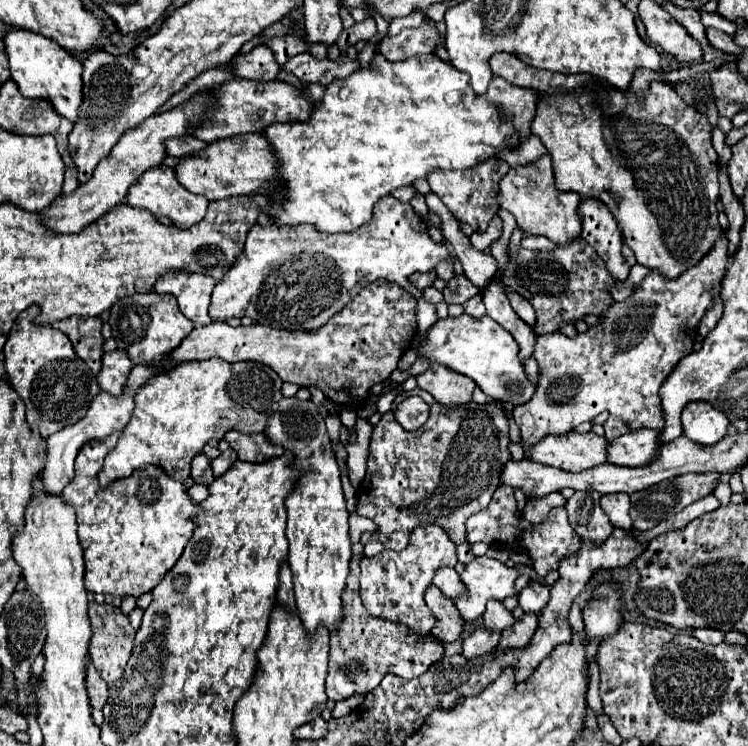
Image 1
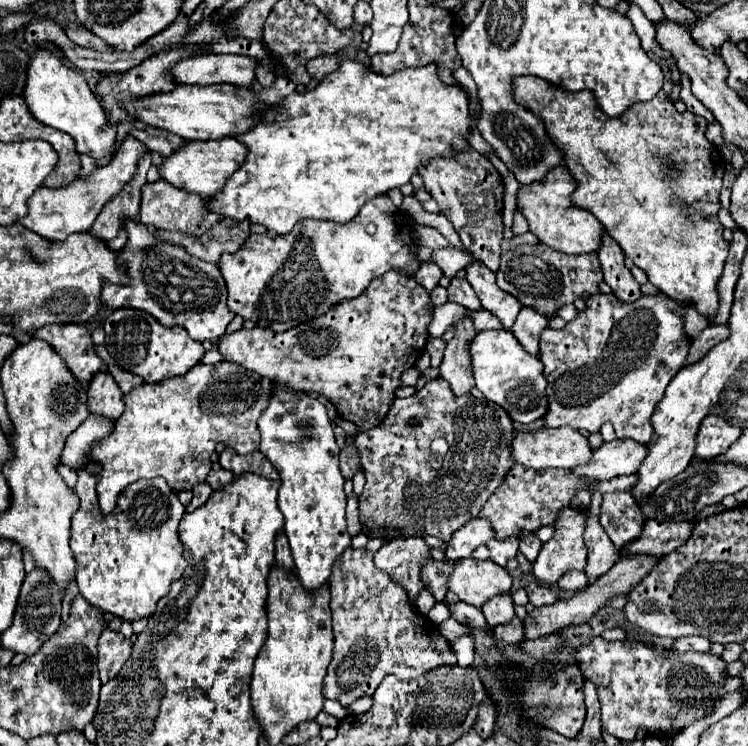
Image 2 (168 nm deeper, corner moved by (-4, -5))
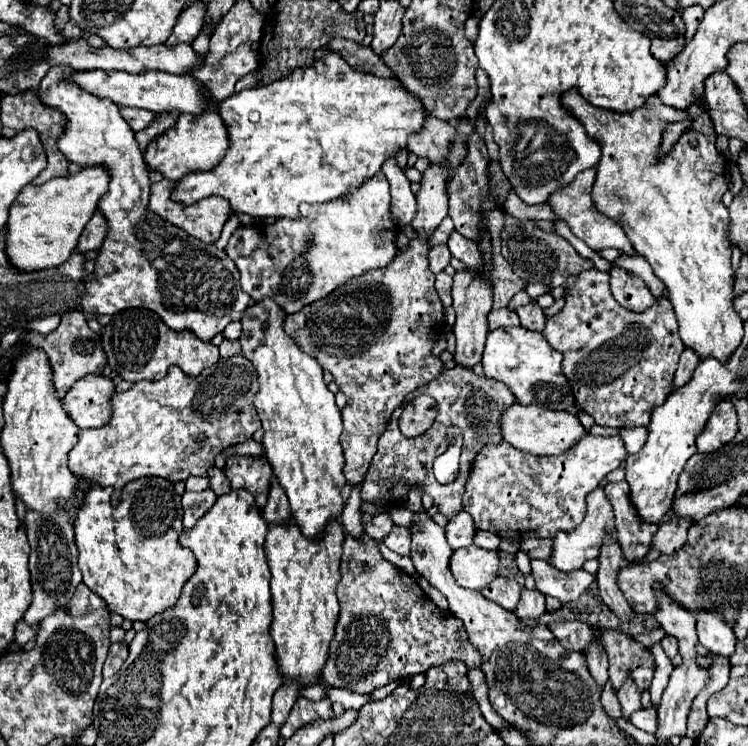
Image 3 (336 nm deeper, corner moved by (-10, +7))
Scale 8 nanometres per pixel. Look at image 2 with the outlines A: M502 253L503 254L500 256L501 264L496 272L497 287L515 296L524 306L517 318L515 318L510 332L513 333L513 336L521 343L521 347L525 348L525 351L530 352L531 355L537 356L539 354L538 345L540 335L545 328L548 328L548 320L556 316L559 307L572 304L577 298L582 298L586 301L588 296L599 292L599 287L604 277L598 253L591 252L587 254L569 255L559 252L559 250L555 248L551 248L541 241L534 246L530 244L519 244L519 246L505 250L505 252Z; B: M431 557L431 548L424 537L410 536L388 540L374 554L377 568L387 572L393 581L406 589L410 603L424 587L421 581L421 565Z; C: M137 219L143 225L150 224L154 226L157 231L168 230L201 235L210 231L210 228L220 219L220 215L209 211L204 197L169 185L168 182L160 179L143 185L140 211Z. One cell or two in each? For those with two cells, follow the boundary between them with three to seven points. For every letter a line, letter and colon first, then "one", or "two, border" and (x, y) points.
A: two, border (524, 307), (531, 307), (548, 319)
B: one
C: one

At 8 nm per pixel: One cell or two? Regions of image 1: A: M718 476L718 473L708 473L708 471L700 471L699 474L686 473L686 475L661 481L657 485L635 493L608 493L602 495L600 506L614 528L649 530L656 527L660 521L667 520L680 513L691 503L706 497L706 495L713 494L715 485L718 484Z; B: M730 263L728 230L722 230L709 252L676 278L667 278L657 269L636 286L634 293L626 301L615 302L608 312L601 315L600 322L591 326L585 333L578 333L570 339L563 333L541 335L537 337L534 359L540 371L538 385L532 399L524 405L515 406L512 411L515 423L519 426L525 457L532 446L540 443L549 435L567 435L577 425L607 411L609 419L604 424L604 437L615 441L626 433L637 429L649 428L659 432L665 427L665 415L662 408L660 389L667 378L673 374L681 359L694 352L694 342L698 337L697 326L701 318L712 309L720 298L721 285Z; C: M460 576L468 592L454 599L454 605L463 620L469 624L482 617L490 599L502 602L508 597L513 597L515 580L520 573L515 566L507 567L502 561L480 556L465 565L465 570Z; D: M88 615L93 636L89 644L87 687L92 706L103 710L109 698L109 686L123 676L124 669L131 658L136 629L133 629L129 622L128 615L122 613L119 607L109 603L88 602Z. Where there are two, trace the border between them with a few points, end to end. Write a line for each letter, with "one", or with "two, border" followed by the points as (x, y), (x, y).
A: two, border (630, 494), (629, 516), (632, 527)
B: one
C: one
D: two, border (91, 661), (100, 678), (108, 686)

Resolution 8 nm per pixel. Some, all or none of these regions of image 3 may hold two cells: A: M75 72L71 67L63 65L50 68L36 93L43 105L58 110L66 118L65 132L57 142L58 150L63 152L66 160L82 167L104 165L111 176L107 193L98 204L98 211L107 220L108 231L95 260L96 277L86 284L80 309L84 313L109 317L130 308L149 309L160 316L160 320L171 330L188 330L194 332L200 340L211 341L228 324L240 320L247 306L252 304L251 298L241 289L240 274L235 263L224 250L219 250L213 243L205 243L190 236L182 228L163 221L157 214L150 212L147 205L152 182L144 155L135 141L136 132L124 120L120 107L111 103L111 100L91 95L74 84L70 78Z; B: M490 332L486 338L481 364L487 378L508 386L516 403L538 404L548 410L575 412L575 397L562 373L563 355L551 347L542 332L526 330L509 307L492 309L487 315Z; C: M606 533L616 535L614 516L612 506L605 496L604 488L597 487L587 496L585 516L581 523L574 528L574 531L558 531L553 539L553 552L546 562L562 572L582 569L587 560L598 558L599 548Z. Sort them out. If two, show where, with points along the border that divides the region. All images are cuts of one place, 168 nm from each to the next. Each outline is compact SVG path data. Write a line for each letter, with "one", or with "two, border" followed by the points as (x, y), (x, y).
A: one
B: two, border (519, 326), (496, 327), (490, 330)
C: one

